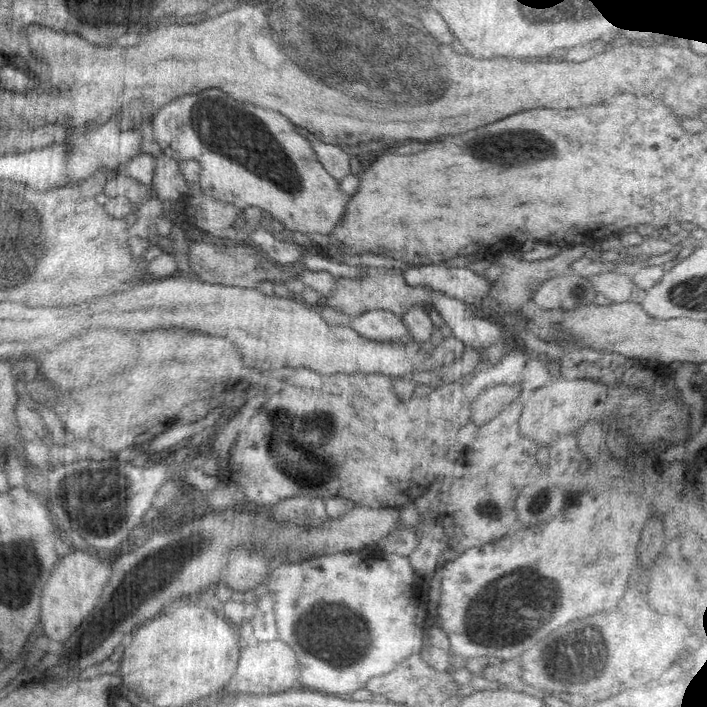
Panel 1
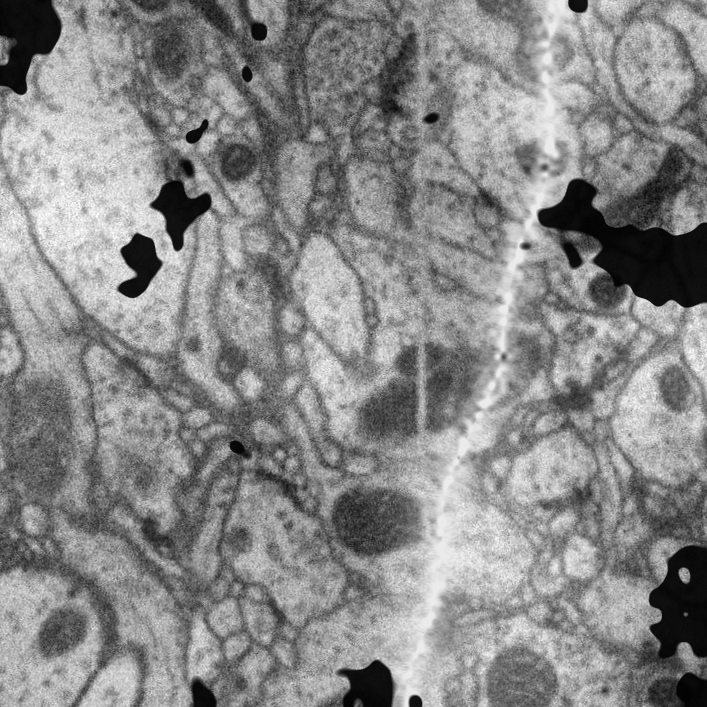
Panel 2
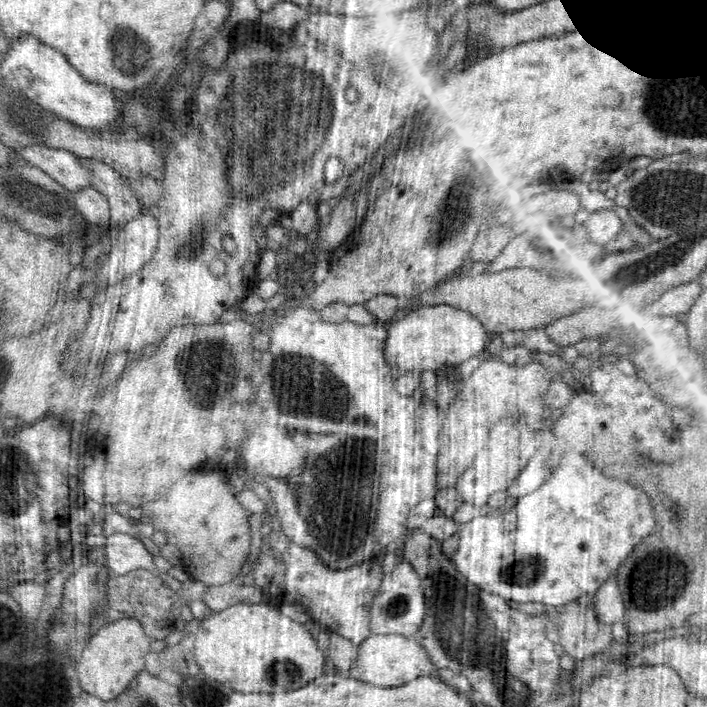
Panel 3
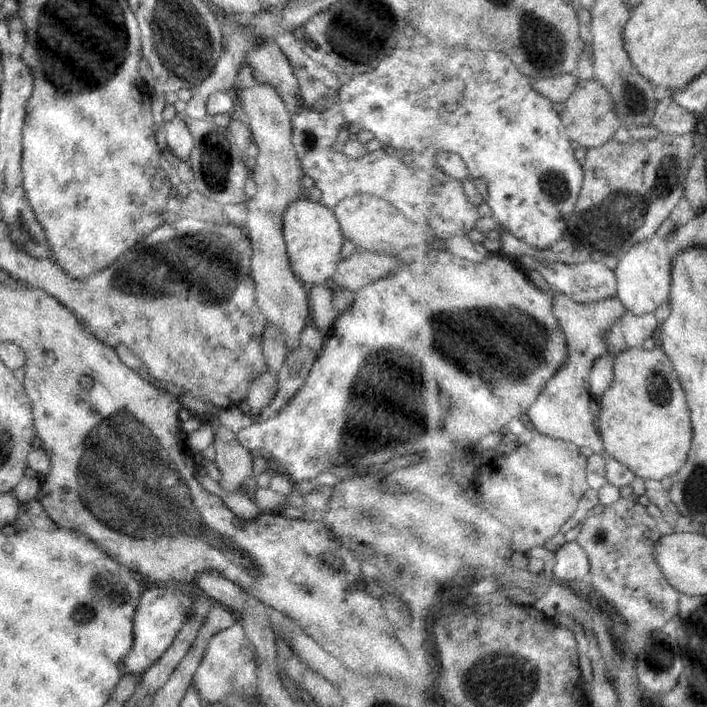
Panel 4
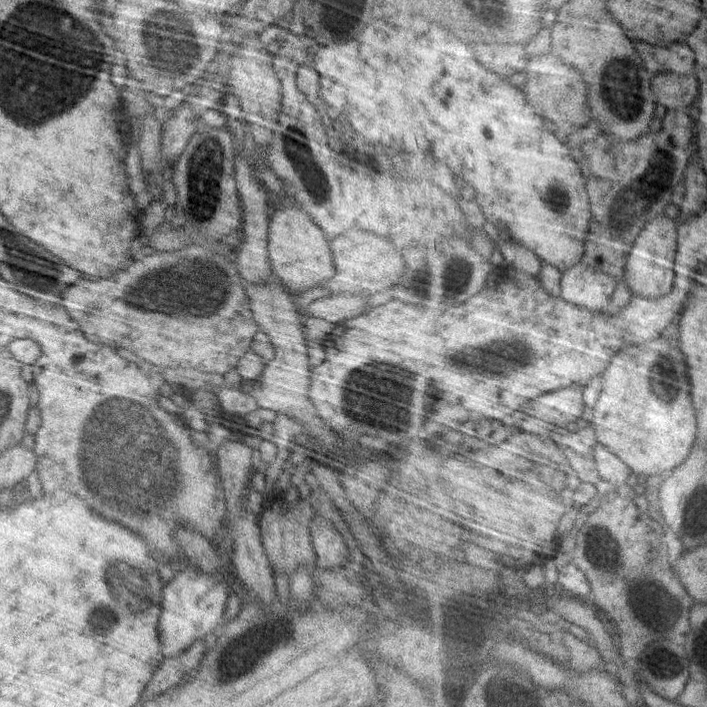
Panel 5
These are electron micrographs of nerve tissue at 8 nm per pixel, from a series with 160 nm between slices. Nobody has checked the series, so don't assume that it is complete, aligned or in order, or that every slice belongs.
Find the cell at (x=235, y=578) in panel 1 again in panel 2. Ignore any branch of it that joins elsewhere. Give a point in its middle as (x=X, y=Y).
(x=560, y=466)

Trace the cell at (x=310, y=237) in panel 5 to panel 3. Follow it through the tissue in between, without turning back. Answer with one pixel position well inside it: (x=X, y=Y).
(x=429, y=337)

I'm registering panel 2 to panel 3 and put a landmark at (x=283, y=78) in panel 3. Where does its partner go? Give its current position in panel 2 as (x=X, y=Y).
(x=97, y=470)

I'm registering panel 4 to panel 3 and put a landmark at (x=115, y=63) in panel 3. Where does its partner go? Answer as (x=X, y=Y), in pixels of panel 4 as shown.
(x=105, y=611)

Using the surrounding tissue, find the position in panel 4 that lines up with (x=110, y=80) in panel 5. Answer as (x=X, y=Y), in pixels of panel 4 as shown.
(x=133, y=64)

